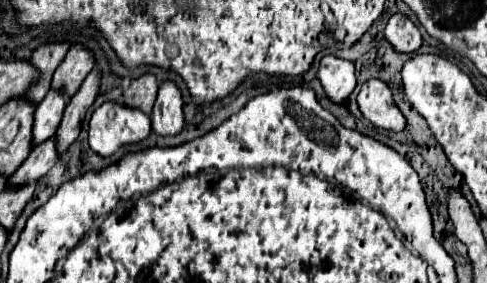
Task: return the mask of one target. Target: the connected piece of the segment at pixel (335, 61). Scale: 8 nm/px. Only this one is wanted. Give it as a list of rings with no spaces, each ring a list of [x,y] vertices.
[[[325,55],[319,67],[319,81],[323,85],[325,95],[333,103],[345,103],[357,85],[355,67],[351,61],[345,61],[333,55]]]

